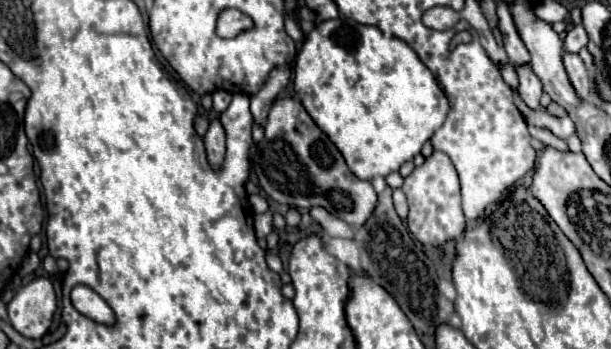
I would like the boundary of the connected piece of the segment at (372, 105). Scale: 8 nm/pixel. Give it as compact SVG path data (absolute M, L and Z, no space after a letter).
M340 17L340 19L332 19L332 21L324 21L320 23L304 41L302 45L302 51L298 53L296 57L296 63L294 63L294 93L296 97L300 99L300 103L306 107L306 111L310 113L310 117L314 119L314 123L332 139L332 143L338 147L338 151L344 155L350 171L358 177L358 179L366 179L366 181L372 181L376 175L380 177L386 177L394 171L398 171L406 161L412 161L422 145L436 133L436 129L442 127L448 111L450 111L450 105L448 105L448 99L444 95L444 91L438 87L436 83L436 77L432 75L432 71L418 59L418 55L406 45L402 43L400 39L394 39L394 37L384 37L382 31L378 31L378 27L370 27L370 25L362 25L358 21L352 21L352 19L346 19L346 17Z

